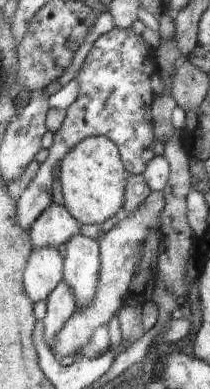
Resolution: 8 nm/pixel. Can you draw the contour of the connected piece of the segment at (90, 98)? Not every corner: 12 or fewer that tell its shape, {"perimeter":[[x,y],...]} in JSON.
{"perimeter":[[142,34],[93,43],[77,99],[16,201],[29,231],[53,202],[53,169],[105,136],[127,171],[153,157],[156,63]]}

